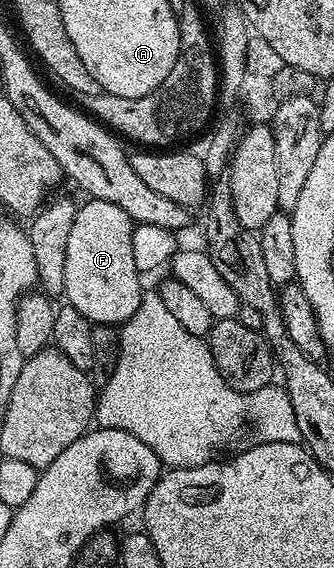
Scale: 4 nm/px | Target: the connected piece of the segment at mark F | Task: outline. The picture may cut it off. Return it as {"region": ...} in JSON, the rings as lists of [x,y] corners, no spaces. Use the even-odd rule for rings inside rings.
{"region":[[[93,199],[77,208],[74,226],[70,229],[66,243],[66,265],[64,266],[63,283],[67,304],[78,309],[92,324],[108,326],[122,325],[133,316],[141,304],[143,288],[140,287],[142,273],[137,269],[132,252],[132,235],[134,222],[126,211],[112,203]]]}

